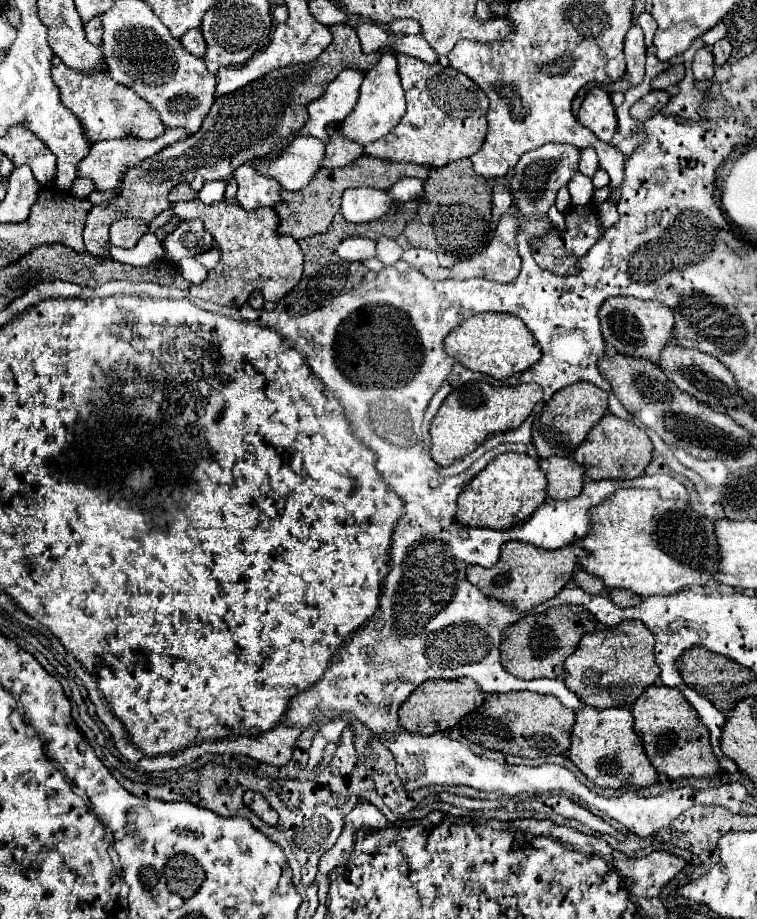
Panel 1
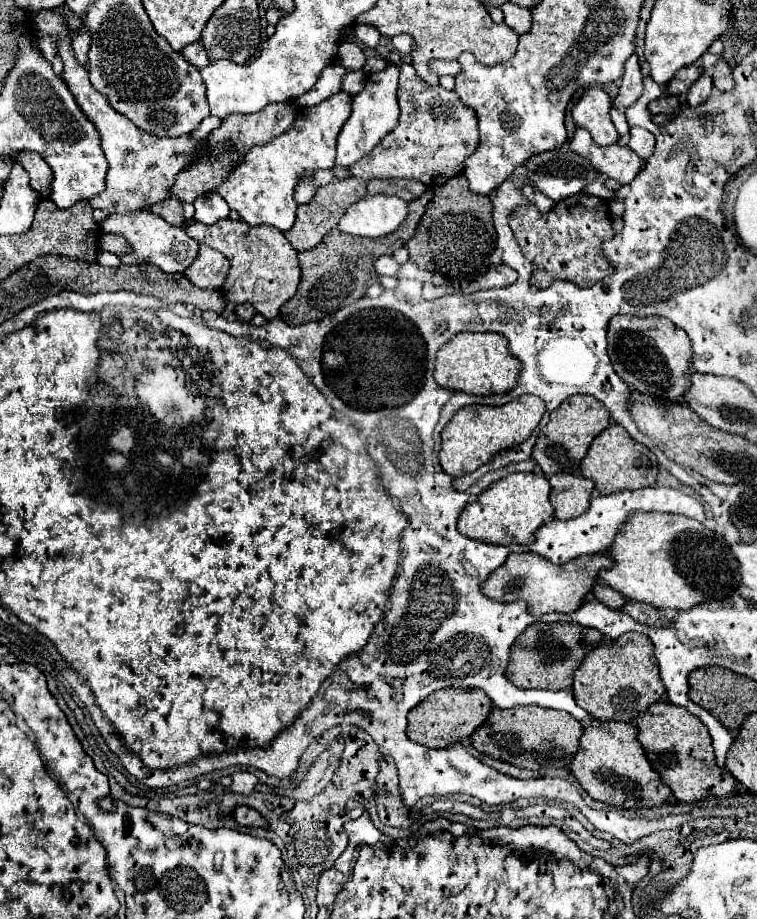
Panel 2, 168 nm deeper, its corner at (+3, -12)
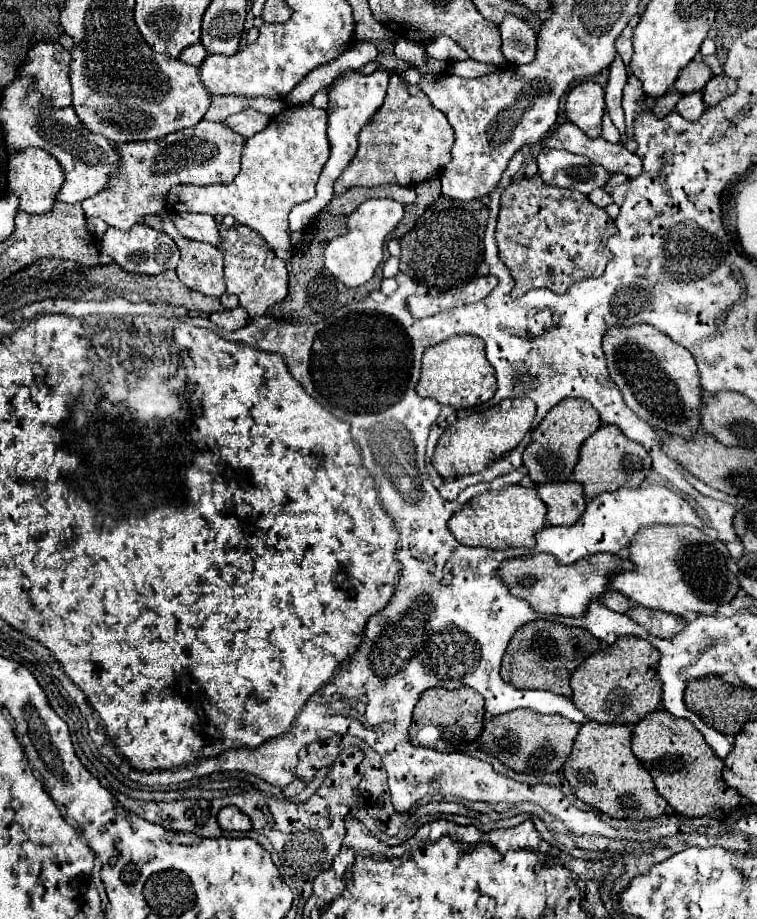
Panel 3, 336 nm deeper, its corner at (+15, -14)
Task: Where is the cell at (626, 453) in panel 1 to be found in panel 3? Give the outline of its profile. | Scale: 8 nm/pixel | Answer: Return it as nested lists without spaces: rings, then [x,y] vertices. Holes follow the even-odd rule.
[[[602,424],[580,448],[580,460],[574,468],[572,478],[584,486],[584,494],[588,498],[596,498],[600,492],[612,492],[622,486],[638,488],[646,472],[650,470],[650,456],[638,442],[626,438],[618,426]]]

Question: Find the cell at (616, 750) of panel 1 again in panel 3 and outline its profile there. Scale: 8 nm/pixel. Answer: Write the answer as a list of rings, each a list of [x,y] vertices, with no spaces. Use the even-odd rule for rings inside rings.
[[[586,722],[580,726],[570,758],[564,764],[564,778],[574,794],[588,806],[610,818],[656,818],[666,812],[666,800],[654,788],[650,774],[630,750],[630,726]]]

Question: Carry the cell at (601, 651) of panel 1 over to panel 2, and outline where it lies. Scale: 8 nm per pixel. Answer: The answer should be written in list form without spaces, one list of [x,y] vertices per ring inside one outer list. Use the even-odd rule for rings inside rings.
[[[628,632],[618,640],[604,640],[596,646],[580,668],[574,672],[572,694],[580,708],[588,710],[596,720],[632,722],[638,714],[648,710],[664,696],[666,688],[660,678],[654,644],[646,634]]]

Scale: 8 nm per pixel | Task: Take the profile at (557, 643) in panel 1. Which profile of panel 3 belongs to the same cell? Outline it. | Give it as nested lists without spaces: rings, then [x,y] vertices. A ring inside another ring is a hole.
[[[534,620],[524,624],[512,636],[506,654],[502,658],[502,678],[504,682],[520,688],[520,690],[550,690],[554,694],[570,696],[570,676],[580,666],[584,658],[600,648],[600,640],[594,638],[584,628],[554,624],[550,620]]]

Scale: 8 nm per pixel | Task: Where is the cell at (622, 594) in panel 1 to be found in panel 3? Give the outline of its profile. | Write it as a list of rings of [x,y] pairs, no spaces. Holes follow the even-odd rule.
[[[644,606],[630,608],[626,612],[626,616],[630,616],[634,622],[638,622],[642,628],[646,628],[650,634],[654,634],[658,638],[672,638],[686,624],[684,618],[680,618],[680,616],[672,616],[668,612],[660,612],[660,610],[652,610],[652,608],[644,608]]]

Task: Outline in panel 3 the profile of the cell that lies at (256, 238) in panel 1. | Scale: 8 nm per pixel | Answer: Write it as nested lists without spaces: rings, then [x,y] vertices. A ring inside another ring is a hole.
[[[232,226],[220,230],[220,246],[224,254],[224,280],[226,294],[236,294],[240,306],[250,318],[262,316],[272,304],[282,302],[288,294],[288,270],[286,262],[280,260],[264,242],[264,238],[248,226]]]

